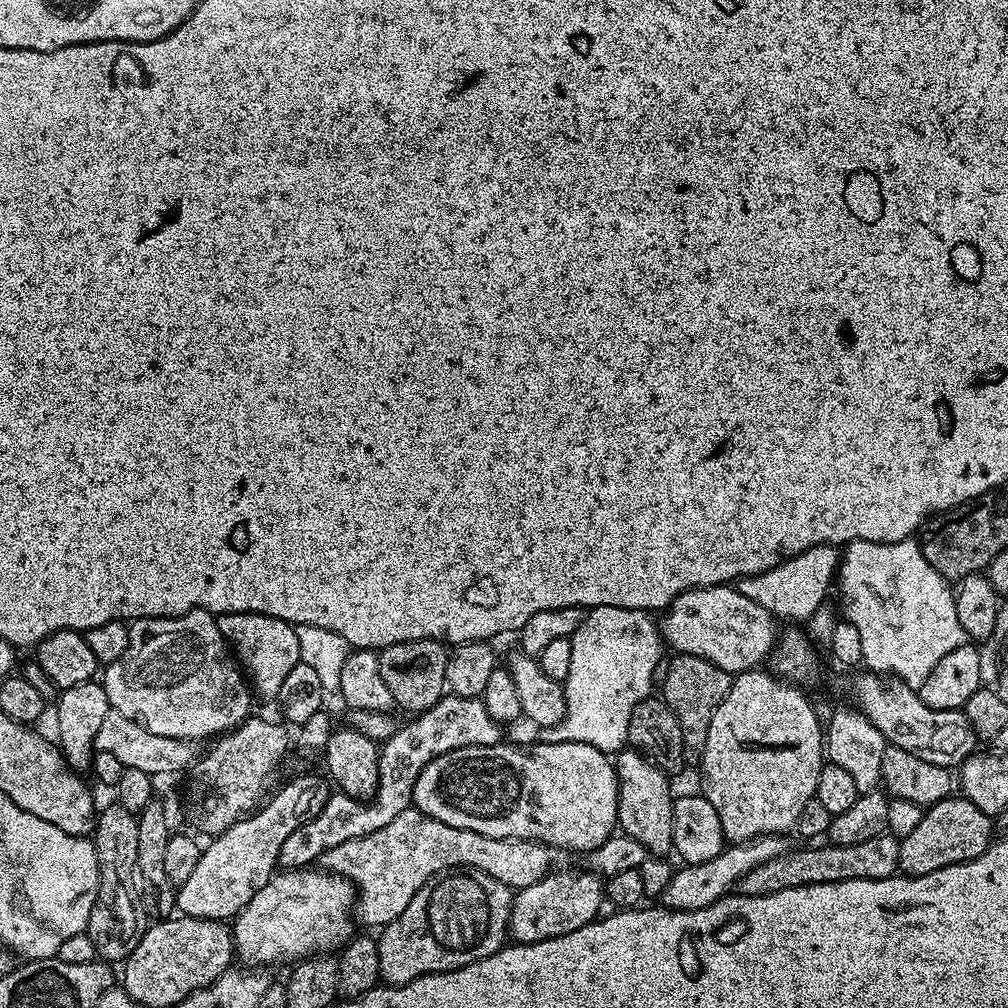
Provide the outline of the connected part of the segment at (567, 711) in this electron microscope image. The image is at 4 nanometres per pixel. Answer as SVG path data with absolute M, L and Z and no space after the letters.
M598 606L583 613L580 625L570 637L570 674L564 681L564 714L555 725L556 740L586 742L598 750L615 754L628 744L630 714L640 700L653 695L654 666L665 655L666 645L661 629L648 612L622 606Z

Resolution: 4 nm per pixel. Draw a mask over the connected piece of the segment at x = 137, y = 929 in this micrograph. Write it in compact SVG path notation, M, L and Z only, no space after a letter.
M112 802L109 808L101 807L96 817L94 843L100 863L100 885L86 931L94 942L97 957L108 962L123 962L134 946L138 946L150 923L140 897L142 874L138 871L137 813L126 810L119 802Z

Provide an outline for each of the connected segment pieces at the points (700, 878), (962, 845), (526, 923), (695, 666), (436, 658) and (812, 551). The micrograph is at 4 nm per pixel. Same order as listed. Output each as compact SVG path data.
M784 834L755 836L747 842L736 842L731 846L726 846L718 854L718 858L710 858L710 862L677 867L672 881L668 883L664 891L663 907L685 912L710 906L714 901L729 895L739 885L740 879L750 870L754 870L754 866L762 866L762 862L770 862L770 858L778 858L789 851L788 838Z
M953 794L948 799L931 805L925 811L922 822L918 822L918 827L900 840L899 871L906 876L925 876L951 864L963 864L966 860L978 858L986 851L988 845L993 843L994 835L992 836L992 832L994 833L993 817L978 810L978 806L974 806L974 802L965 800L963 795Z
M591 870L583 871L553 871L551 874L545 876L544 879L519 889L512 899L512 913L510 914L510 922L508 923L511 939L518 944L542 942L546 938L558 938L562 934L570 934L574 930L578 930L597 919L601 915L600 907L605 907L606 904L606 884L595 872Z
M673 655L668 660L670 674L666 674L666 682L662 685L662 698L674 710L674 718L678 718L678 726L682 726L684 747L689 753L703 753L706 746L706 734L710 734L710 718L714 718L714 710L726 698L733 677L714 662L697 656Z
M407 640L379 649L382 678L390 686L393 701L399 707L401 704L408 714L419 714L437 704L446 692L444 675L448 654L449 649L439 640Z
M831 544L808 548L802 554L780 561L770 570L740 577L739 590L746 594L746 598L750 598L750 602L762 606L777 617L793 616L796 620L804 620L807 616L814 615L819 610L820 603L828 596L828 587L836 576L836 563L840 560L836 552L839 551Z

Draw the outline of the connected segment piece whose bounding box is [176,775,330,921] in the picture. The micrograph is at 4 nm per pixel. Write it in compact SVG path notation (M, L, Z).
M296 776L289 784L281 783L271 799L251 816L245 816L222 834L211 837L208 844L203 845L198 866L194 866L190 878L176 888L176 912L199 920L235 918L250 898L272 880L280 864L282 842L286 842L298 826L322 814L330 795L330 784L320 776Z

